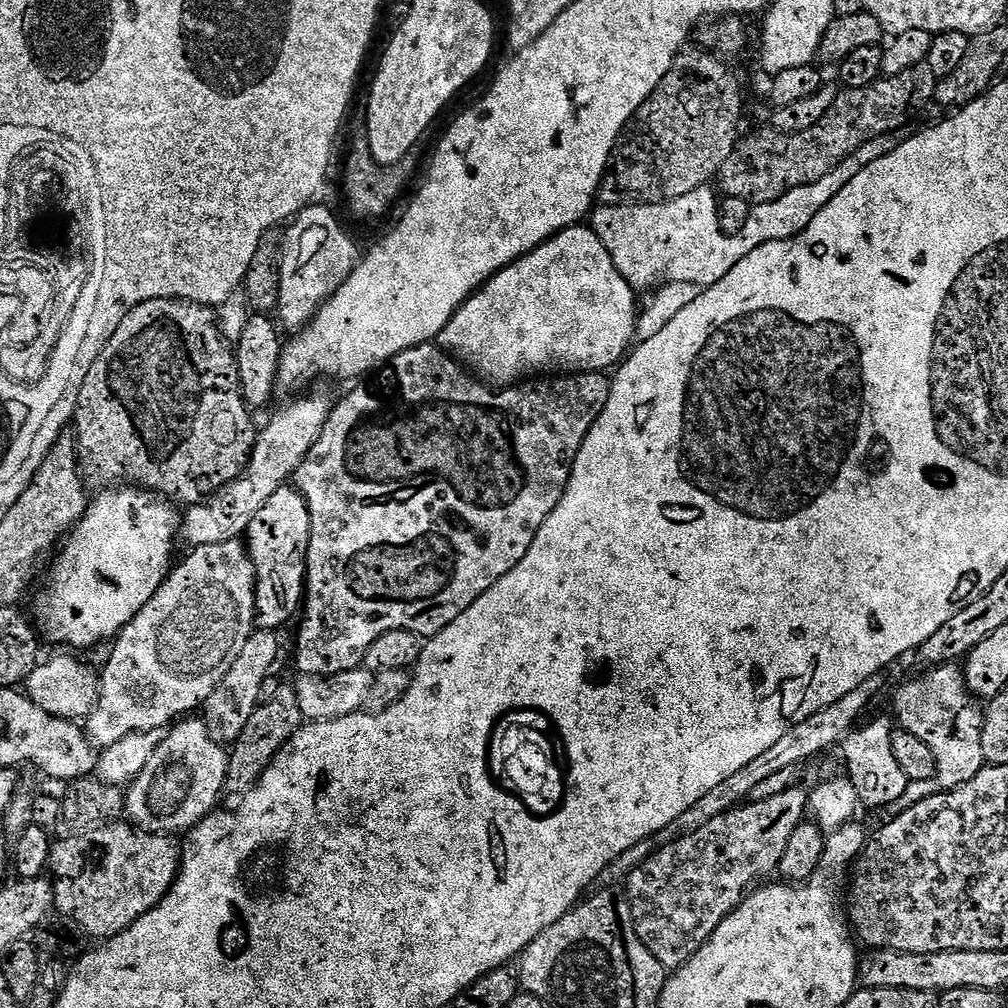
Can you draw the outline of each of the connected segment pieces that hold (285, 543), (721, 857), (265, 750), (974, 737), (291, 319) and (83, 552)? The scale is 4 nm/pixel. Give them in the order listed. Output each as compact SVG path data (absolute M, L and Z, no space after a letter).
M292 486L279 488L246 529L246 547L256 567L256 622L261 629L280 630L283 624L297 619L306 596L311 533L308 504Z
M790 788L786 792L776 792L773 796L768 796L765 800L753 799L751 802L745 802L737 807L730 809L729 812L725 812L724 815L711 820L702 828L702 830L696 832L692 836L682 836L674 840L674 844L668 844L664 849L655 851L652 856L644 861L640 867L635 868L631 872L626 881L626 899L628 905L632 907L632 921L636 927L636 933L638 938L646 946L646 950L650 950L650 954L654 954L654 958L658 958L658 962L666 970L679 970L688 963L700 947L702 947L714 934L716 927L740 907L743 903L744 897L749 890L755 889L757 885L761 883L760 880L764 876L764 872L775 873L780 867L782 862L782 854L786 854L786 846L790 846L790 834L794 834L794 830L798 825L805 823L806 813L808 812L808 796L806 792L803 792L800 788Z
M288 694L281 700L270 701L269 704L261 703L252 713L250 722L246 722L246 730L235 740L233 748L236 749L231 749L227 787L233 788L240 798L254 791L256 784L263 778L264 772L275 763L301 727L302 715L295 695Z
M952 662L929 667L896 692L895 719L899 727L930 746L936 763L936 780L944 790L970 782L986 767L982 754L984 714L985 709L968 689L963 667Z
M305 210L295 217L287 225L288 233L282 240L282 259L280 262L280 303L278 305L279 323L285 329L296 328L304 330L311 324L317 312L323 308L324 304L332 299L340 288L343 287L349 275L355 270L358 263L356 256L356 244L350 237L344 236L344 228L340 224L335 224L324 212L312 212Z
M124 486L119 490L108 490L105 496L100 496L97 500L95 497L91 501L88 511L80 517L76 527L72 529L70 535L63 541L62 547L55 557L55 560L57 559L56 565L54 565L55 560L51 565L51 568L53 567L52 581L48 584L48 590L45 592L44 598L40 599L36 604L36 616L34 615L34 620L38 625L39 631L42 633L43 639L47 643L49 640L52 644L65 644L68 647L65 649L76 650L72 648L92 648L99 640L109 639L108 641L111 641L120 635L120 631L142 610L142 606L146 606L146 602L150 602L150 598L154 598L156 591L168 579L168 573L174 564L174 559L172 560L172 539L175 536L177 539L178 533L182 528L181 517L178 515L178 512L176 516L175 510L177 511L171 503L165 502L163 499L157 498L152 494L142 494L141 489L135 486Z

